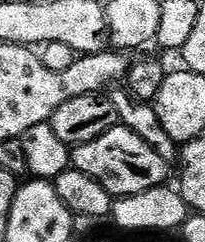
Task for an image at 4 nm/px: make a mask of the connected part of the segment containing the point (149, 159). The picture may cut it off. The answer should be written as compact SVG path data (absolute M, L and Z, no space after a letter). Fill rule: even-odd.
M119 124L102 131L94 140L75 147L72 150L71 165L78 172L86 172L86 176L90 176L90 180L98 180L98 184L102 184L102 188L106 188L106 192L110 192L113 199L134 196L138 192L144 192L155 186L163 186L169 181L170 163L162 160L162 156L158 156L158 152L150 144L146 144L146 140L142 140L142 136L130 132L130 128Z

